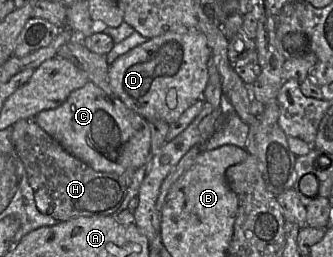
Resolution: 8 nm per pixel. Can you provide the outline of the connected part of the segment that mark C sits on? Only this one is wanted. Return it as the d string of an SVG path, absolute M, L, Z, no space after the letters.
M91 81L71 92L59 107L39 112L36 120L67 152L98 172L122 174L128 169L138 169L152 155L148 121Z

